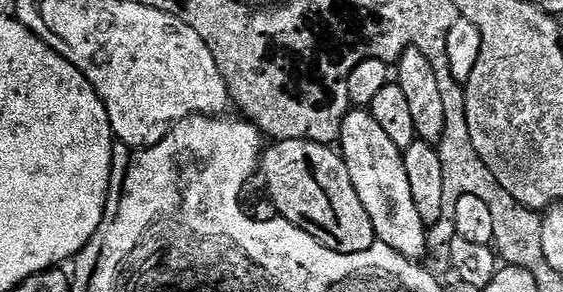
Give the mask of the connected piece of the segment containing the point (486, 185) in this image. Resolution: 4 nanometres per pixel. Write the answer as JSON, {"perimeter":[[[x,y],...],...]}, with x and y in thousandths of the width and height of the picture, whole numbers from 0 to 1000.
{"perimeter":[[[805,353],[805,380],[794,401],[785,476],[773,497],[787,572],[787,640],[812,675],[851,668],[851,682],[858,682],[858,699],[872,719],[872,753],[879,764],[874,849],[897,908],[908,908],[915,818],[918,818],[918,805],[925,805],[925,784],[918,784],[918,777],[911,784],[911,757],[918,743],[911,736],[908,716],[915,709],[915,729],[918,729],[918,712],[925,699],[915,682],[908,682],[908,668],[901,668],[901,654],[893,654],[893,640],[886,640],[879,599],[872,599],[872,586],[865,586],[865,558],[858,558],[858,545],[851,545],[851,517],[844,517],[844,490],[837,490],[837,449],[829,449],[826,353]]]}

